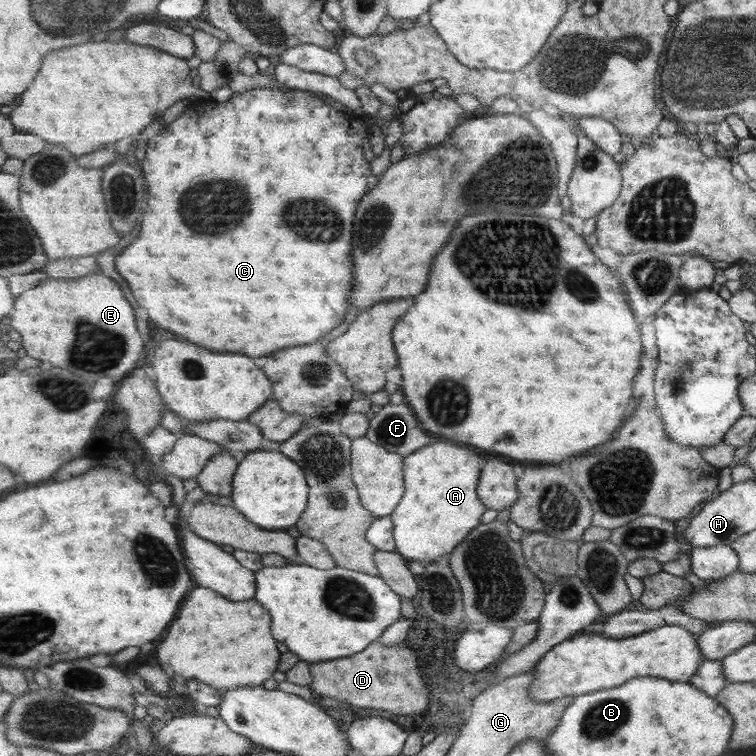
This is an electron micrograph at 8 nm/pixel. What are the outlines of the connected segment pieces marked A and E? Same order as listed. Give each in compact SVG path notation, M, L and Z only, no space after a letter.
M431 442L404 459L404 479L406 491L402 502L391 516L395 524L394 538L396 552L408 560L433 562L453 552L459 544L471 535L475 528L482 524L486 511L483 501L477 496L478 483L482 475L482 466L487 460L479 458L467 448L459 448L449 442Z
M103 272L75 279L49 278L39 286L24 292L15 301L16 310L10 316L10 326L22 337L22 346L40 362L51 362L55 367L83 376L94 383L102 376L110 376L122 381L135 370L140 354L145 346L143 336L137 330L137 318L131 302L123 296L122 285Z

